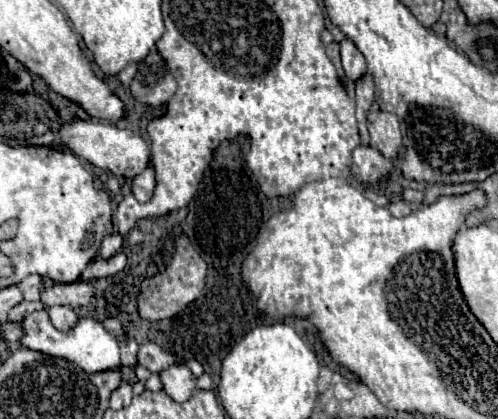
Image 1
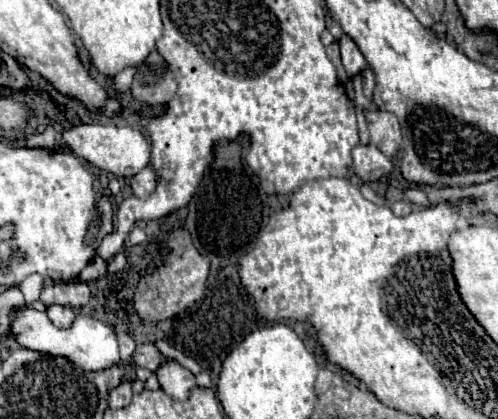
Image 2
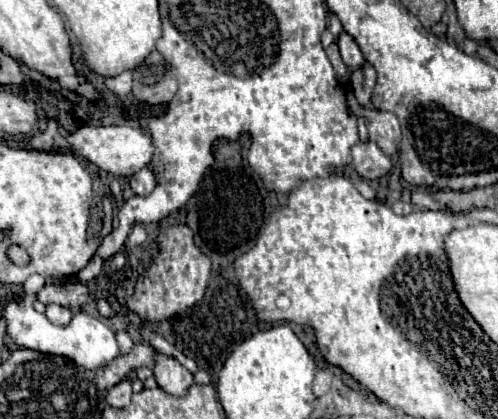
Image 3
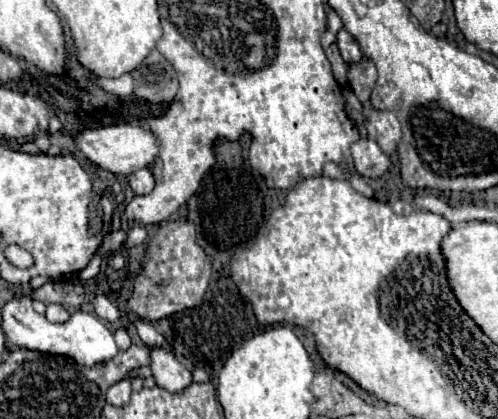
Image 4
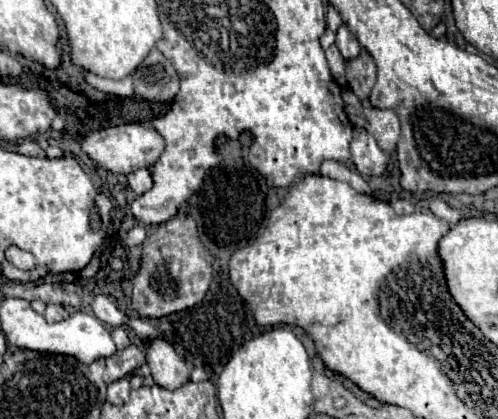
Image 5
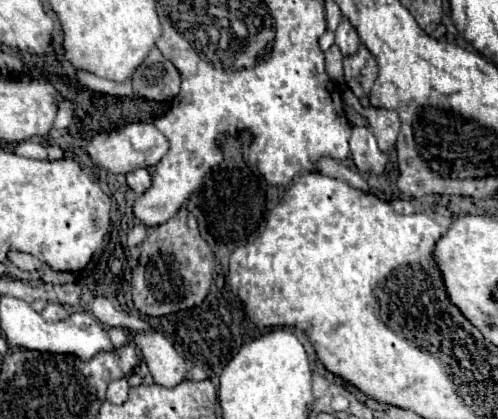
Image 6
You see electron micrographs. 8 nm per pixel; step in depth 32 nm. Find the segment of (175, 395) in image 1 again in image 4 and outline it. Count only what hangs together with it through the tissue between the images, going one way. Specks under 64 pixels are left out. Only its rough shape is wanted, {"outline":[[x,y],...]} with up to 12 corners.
{"outline":[[166,346],[150,348],[156,384],[180,392],[190,370]]}

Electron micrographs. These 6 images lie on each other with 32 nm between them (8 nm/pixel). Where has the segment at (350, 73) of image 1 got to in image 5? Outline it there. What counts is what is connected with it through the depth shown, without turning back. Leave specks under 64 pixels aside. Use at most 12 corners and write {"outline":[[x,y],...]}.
{"outline":[[346,24],[336,32],[336,46],[344,58],[356,58],[360,42]]}

